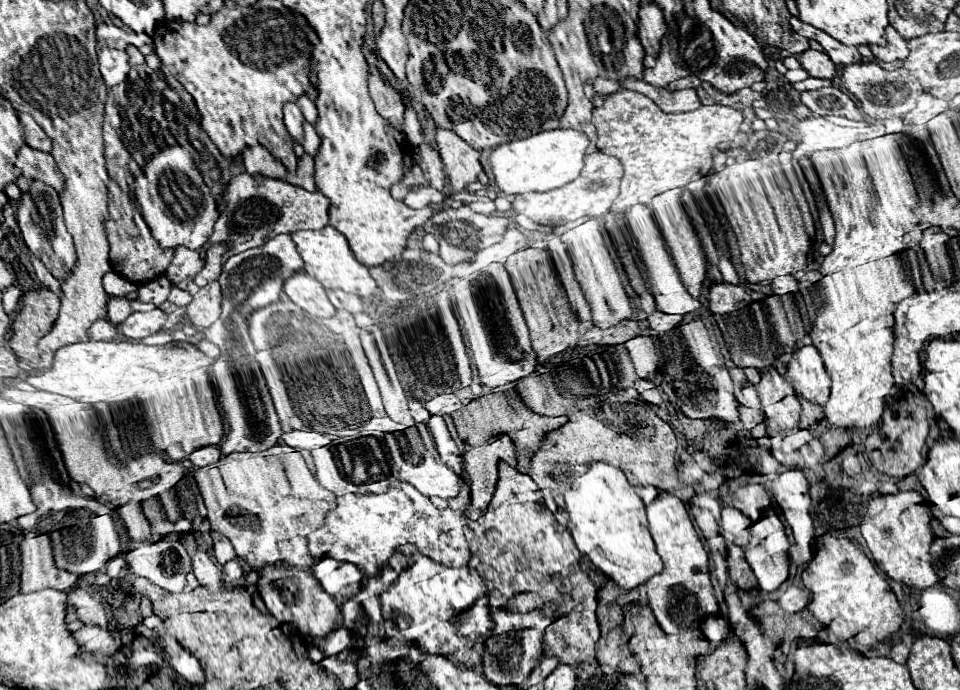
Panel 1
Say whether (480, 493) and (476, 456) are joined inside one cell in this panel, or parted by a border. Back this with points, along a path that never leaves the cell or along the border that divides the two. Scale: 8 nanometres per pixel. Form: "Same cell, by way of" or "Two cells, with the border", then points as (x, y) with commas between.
Same cell, by way of (479, 476)

